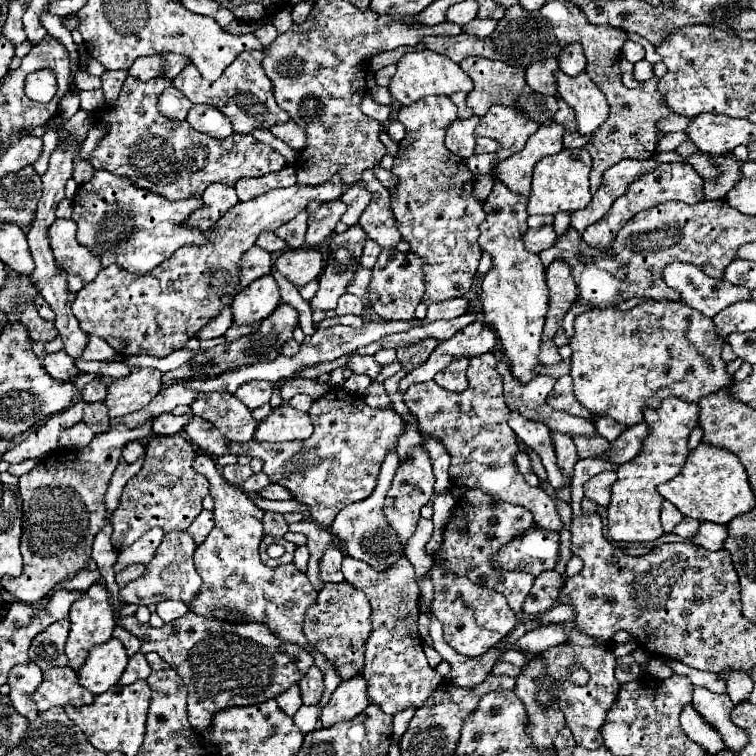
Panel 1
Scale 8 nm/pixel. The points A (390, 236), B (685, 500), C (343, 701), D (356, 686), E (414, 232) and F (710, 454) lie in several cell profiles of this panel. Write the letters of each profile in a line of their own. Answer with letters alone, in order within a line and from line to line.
A
B F
C D
E

